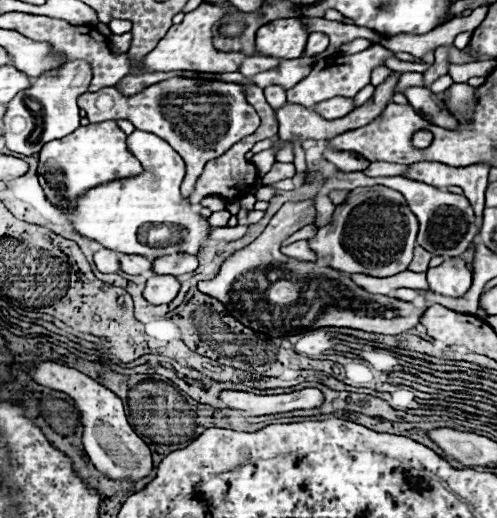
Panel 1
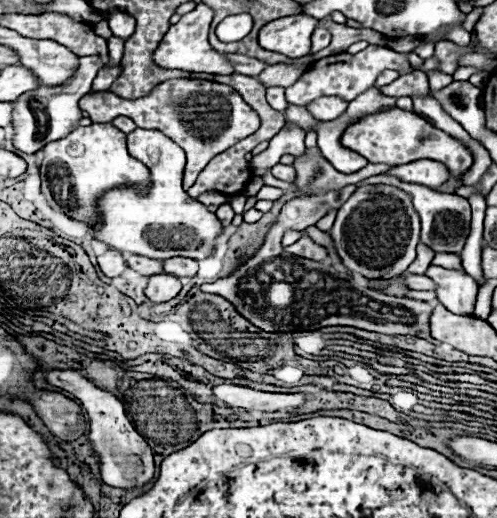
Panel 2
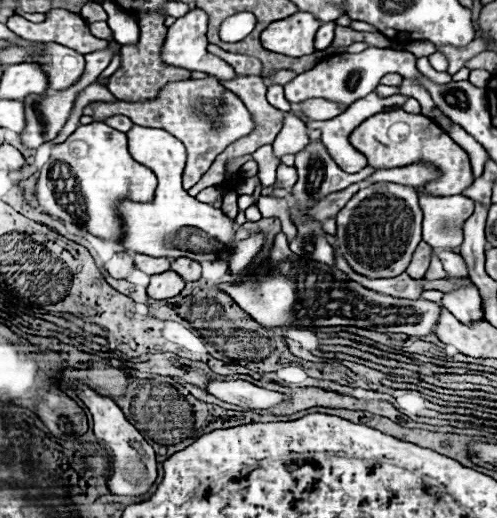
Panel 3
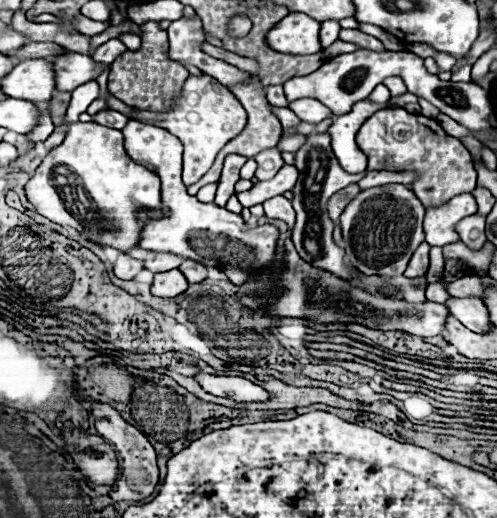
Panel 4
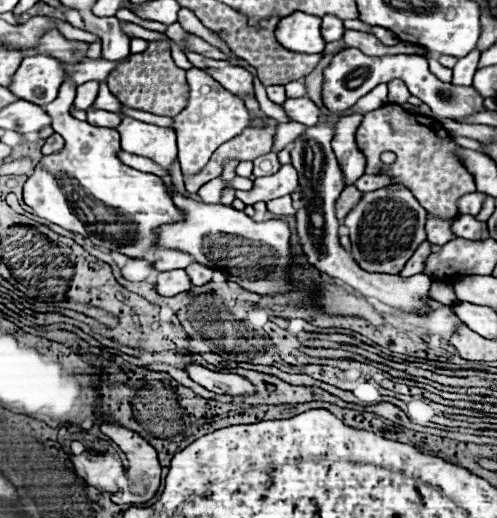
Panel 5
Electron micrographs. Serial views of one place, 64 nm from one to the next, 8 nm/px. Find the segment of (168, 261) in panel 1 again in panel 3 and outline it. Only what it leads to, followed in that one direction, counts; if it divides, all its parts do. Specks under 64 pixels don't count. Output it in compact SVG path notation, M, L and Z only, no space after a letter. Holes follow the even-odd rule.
M176 258L176 260L172 262L172 270L178 272L186 282L198 280L198 278L200 278L200 272L202 272L200 264L194 262L194 260L190 260L190 258Z

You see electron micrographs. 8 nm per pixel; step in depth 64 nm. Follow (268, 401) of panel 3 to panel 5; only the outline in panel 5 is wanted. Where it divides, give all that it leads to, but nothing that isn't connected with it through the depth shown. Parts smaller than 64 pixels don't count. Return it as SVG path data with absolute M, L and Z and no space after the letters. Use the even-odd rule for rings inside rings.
M186 364L186 372L194 382L198 382L200 386L204 386L206 390L216 392L216 394L242 396L242 394L254 392L254 386L248 380L244 380L242 376L236 376L236 374L212 372L212 370L198 366L198 364Z

